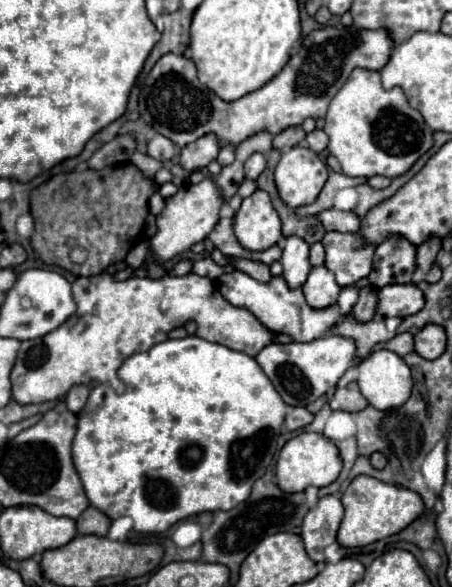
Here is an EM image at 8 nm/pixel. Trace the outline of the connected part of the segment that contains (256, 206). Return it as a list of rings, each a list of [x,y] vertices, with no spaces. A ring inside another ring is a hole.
[[[255,190],[243,200],[235,214],[235,236],[251,252],[261,252],[277,244],[281,238],[281,222],[267,192]]]

